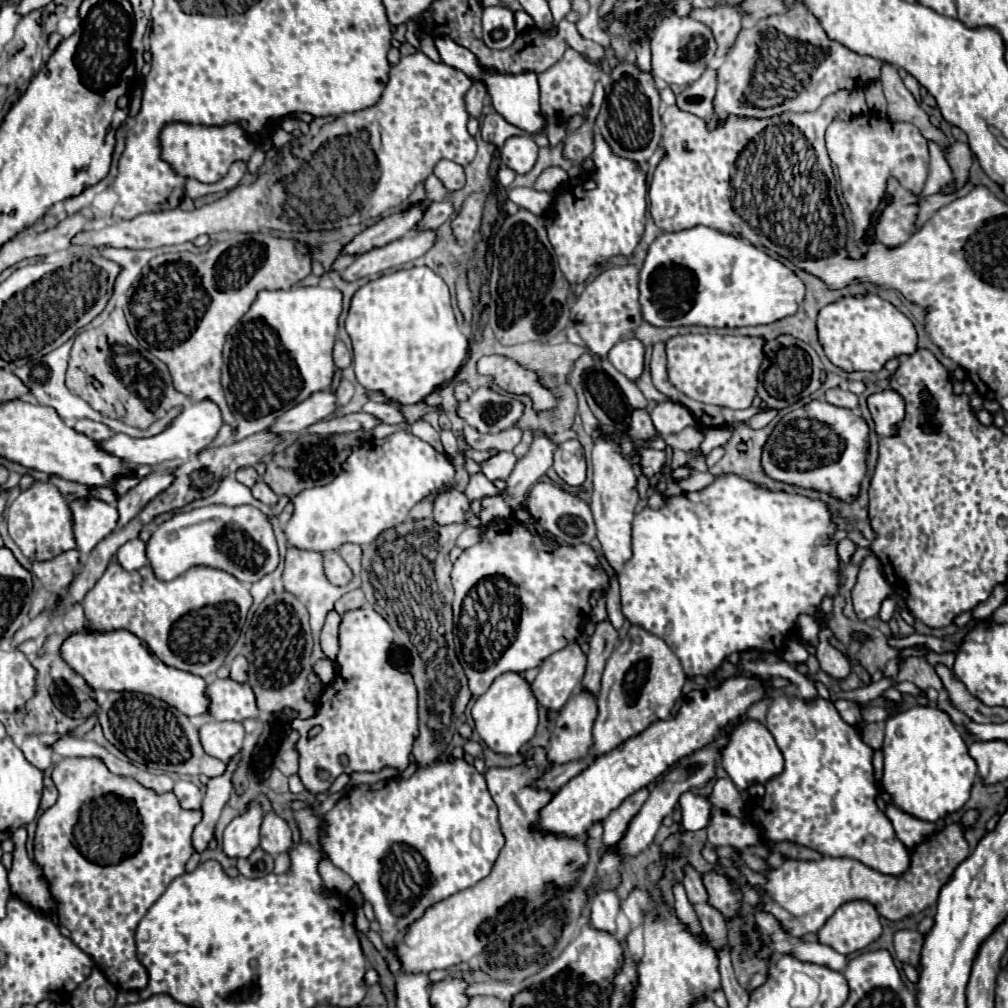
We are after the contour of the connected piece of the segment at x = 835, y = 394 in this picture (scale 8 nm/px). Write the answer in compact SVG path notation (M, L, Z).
M831 388L825 392L827 402L841 406L841 408L849 408L849 410L857 410L857 396L849 390L841 390L841 388Z

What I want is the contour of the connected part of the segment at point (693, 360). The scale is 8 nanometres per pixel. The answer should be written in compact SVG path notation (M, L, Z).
M679 334L665 342L667 346L667 374L669 382L693 400L717 404L727 408L749 408L757 396L759 364L763 362L763 344L759 336L721 336L721 334Z

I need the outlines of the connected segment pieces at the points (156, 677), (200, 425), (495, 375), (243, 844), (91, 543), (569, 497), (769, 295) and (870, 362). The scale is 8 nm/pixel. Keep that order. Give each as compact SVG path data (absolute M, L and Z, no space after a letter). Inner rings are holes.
M127 630L111 632L75 632L65 638L61 644L61 658L85 678L93 690L113 690L113 692L143 692L151 694L169 706L177 708L185 716L201 716L209 708L209 698L205 694L207 682L201 676L171 668L163 664L143 640Z
M201 400L201 402L193 404L191 408L185 408L171 422L171 426L165 432L161 432L153 438L137 440L127 434L115 434L115 436L111 436L111 440L99 442L99 448L103 448L103 452L111 452L111 456L119 456L119 460L123 460L125 464L131 464L131 466L133 464L155 464L159 460L167 460L167 458L187 460L189 456L195 456L203 448L207 448L211 444L211 440L217 436L221 426L223 426L223 418L221 418L217 404L211 400Z
M483 356L477 362L477 372L491 376L493 382L509 394L525 394L533 402L535 412L553 410L557 406L555 394L539 382L539 374L523 368L519 362L507 356Z
M257 800L247 804L247 810L233 818L223 832L223 850L227 856L247 858L259 846L259 828L263 822L263 808Z
M73 500L71 518L77 550L83 554L91 552L97 542L109 536L117 528L117 508L103 500Z
M537 482L527 496L527 512L555 536L559 544L589 544L595 538L595 522L585 500L557 488L551 482Z
M695 226L655 238L639 270L639 292L643 320L651 326L735 328L769 324L795 314L805 286L793 270L747 240Z
M869 294L863 298L847 296L839 302L825 306L819 312L817 330L819 342L825 348L829 360L847 372L877 372L889 358L913 354L917 350L917 332L913 322L893 304L885 304L885 300L881 298L869 298Z

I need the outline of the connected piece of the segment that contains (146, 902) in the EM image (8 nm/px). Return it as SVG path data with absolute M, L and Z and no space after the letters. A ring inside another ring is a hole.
M97 758L59 760L53 768L53 782L59 790L59 798L37 820L33 852L35 862L43 868L43 876L47 876L47 884L51 884L51 896L55 896L55 904L59 904L59 922L117 990L143 990L149 978L147 970L137 960L135 928L149 906L185 872L185 864L195 852L191 832L201 822L201 812L183 810L173 792L155 794L133 778L111 774ZM99 794L115 794L123 796L123 800L131 800L135 808L139 808L139 820L143 820L139 852L127 856L123 864L107 868L91 864L91 860L83 860L83 856L73 856L71 848L71 828L75 828L75 820L79 820L79 808Z

